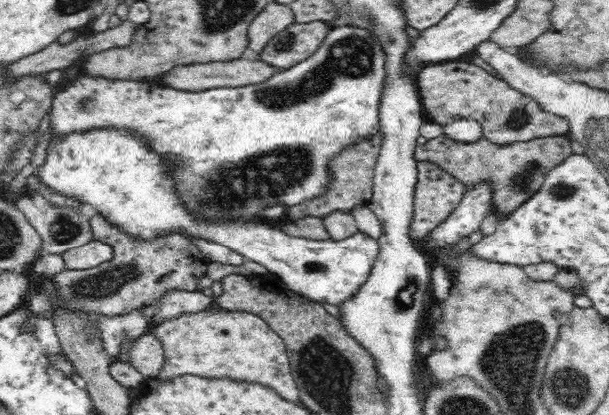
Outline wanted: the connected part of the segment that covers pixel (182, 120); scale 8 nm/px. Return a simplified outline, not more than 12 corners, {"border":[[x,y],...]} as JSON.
{"border":[[332,27],[302,62],[184,92],[81,71],[49,152],[127,133],[194,223],[334,191],[379,134],[383,54]]}

